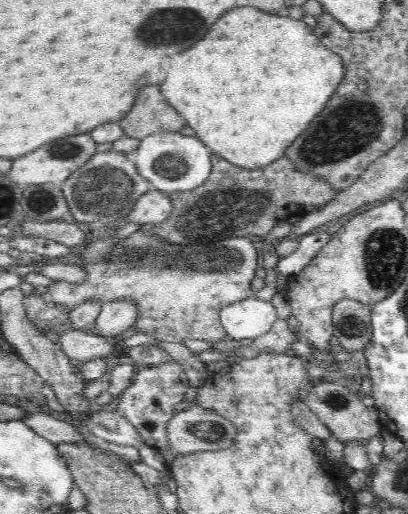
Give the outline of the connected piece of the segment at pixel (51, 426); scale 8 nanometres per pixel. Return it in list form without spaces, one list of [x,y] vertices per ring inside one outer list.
[[[50,412],[32,413],[22,418],[26,425],[34,429],[40,436],[53,441],[54,444],[60,443],[80,443],[90,447],[101,449],[89,442],[86,442],[77,430],[77,422],[71,419],[59,420],[50,415]]]

